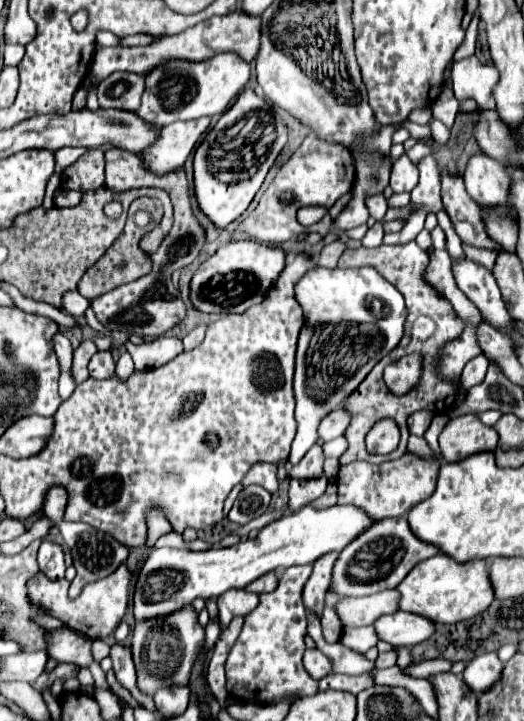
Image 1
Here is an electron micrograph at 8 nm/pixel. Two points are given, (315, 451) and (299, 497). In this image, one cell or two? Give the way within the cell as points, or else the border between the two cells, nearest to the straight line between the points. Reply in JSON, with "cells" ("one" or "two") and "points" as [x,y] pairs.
{"cells":"two","points":[[290,479],[311,480],[325,476]]}

